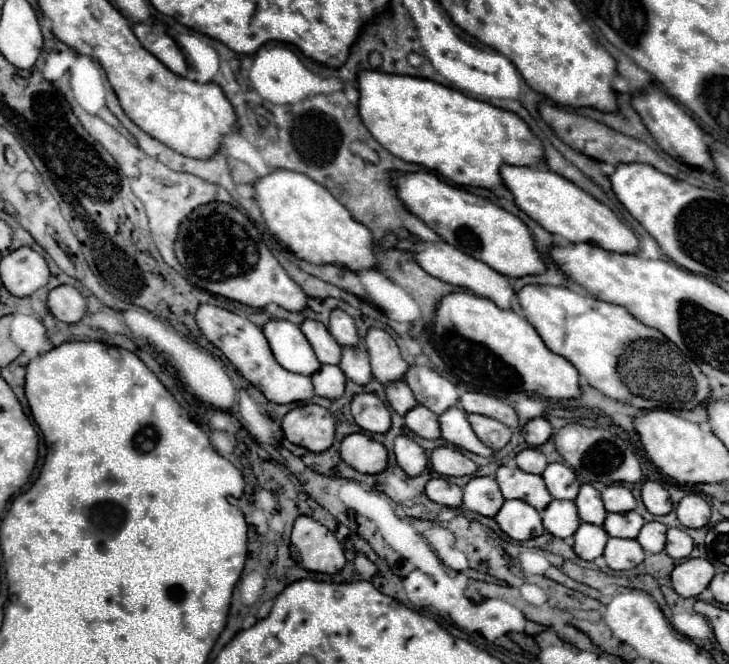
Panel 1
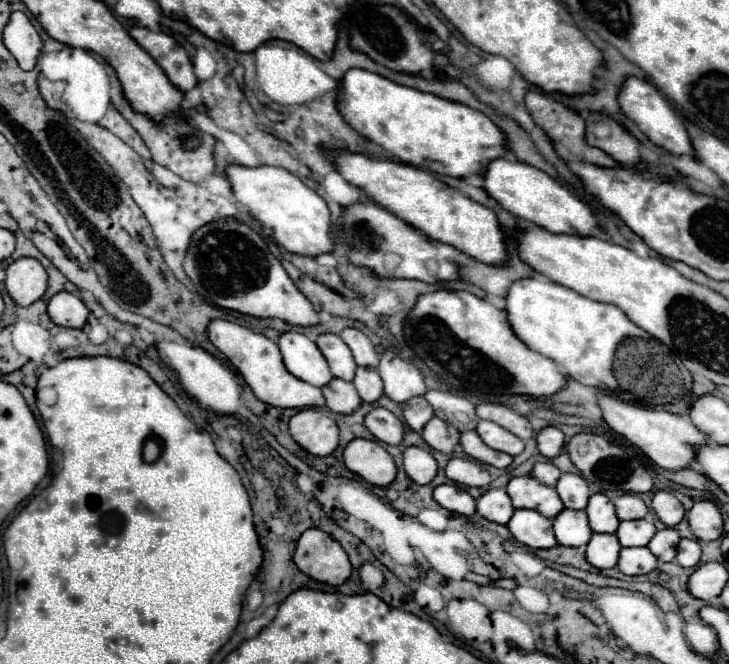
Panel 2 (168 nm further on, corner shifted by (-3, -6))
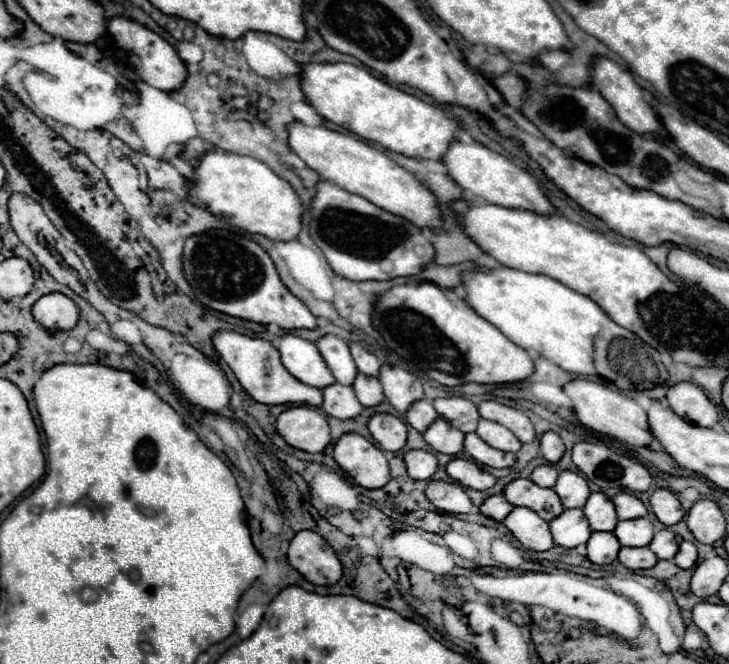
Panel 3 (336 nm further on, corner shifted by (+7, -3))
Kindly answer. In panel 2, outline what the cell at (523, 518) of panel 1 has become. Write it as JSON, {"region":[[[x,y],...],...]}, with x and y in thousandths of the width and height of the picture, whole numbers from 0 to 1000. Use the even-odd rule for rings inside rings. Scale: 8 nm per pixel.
{"region":[[[709,767],[695,788],[701,806],[731,827],[756,827],[764,821],[759,806],[759,785],[739,776],[739,770],[728,767]]]}

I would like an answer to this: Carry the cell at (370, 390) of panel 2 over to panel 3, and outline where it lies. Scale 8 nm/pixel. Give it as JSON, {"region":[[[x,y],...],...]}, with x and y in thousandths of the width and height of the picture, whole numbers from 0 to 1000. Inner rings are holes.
{"region":[[[492,560],[487,575],[484,575],[484,587],[487,587],[490,602],[498,611],[517,611],[520,605],[525,605],[523,575],[512,566],[495,566],[495,560]]]}

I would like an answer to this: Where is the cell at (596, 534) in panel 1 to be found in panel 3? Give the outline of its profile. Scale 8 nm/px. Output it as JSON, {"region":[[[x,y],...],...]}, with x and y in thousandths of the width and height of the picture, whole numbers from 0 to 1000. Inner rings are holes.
{"region":[[[813,801],[808,816],[805,816],[805,840],[813,849],[833,852],[846,840],[852,819],[841,807],[841,801]]]}

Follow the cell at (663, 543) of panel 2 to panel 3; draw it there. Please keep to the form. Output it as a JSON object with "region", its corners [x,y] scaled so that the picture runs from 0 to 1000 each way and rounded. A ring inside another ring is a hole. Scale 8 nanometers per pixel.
{"region":[[[909,795],[909,798],[898,801],[896,813],[890,816],[890,825],[896,828],[896,834],[901,840],[923,840],[929,834],[931,816],[934,816],[934,810],[926,801],[920,801],[918,795]]]}

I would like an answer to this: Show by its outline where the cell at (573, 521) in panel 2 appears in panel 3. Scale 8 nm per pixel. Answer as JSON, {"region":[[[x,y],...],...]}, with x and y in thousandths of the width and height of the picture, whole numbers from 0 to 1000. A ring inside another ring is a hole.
{"region":[[[789,765],[789,768],[772,768],[764,780],[753,786],[759,816],[772,822],[772,825],[789,825],[794,819],[805,819],[811,807],[808,786],[802,783],[802,774]]]}

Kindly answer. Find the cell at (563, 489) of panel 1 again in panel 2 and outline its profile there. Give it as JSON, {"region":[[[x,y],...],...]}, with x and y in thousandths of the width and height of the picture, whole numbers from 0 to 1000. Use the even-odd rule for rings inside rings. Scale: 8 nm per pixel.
{"region":[[[786,712],[770,715],[761,736],[778,767],[802,767],[805,752],[811,748],[805,724],[797,715],[786,715]]]}

